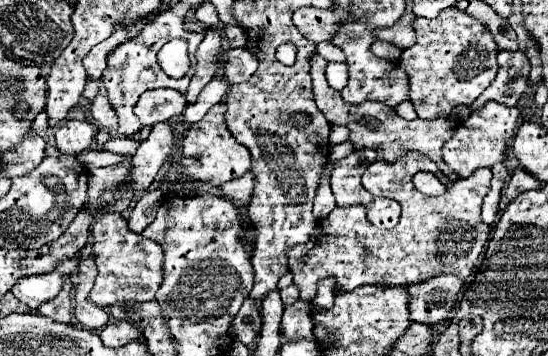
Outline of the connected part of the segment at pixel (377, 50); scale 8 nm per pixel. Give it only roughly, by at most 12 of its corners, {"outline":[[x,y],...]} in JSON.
{"outline":[[372,43],[372,53],[396,61],[400,49],[392,43]]}

